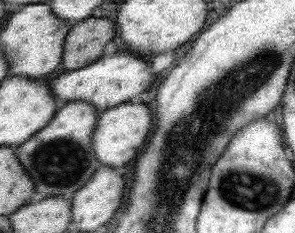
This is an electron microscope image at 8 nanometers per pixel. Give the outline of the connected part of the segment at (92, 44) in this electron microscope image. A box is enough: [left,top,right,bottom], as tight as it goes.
[61,17,117,70]

